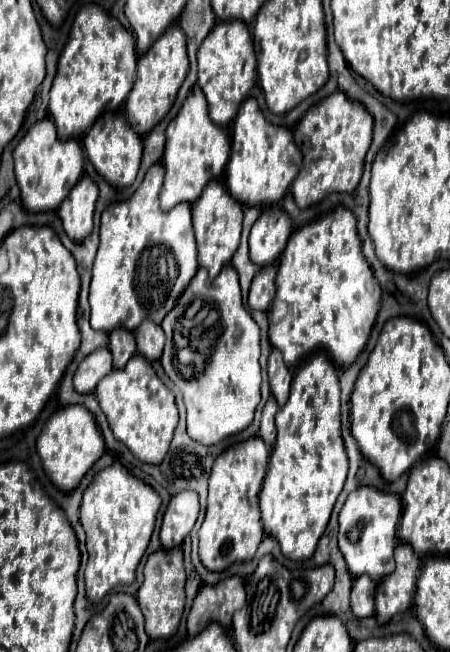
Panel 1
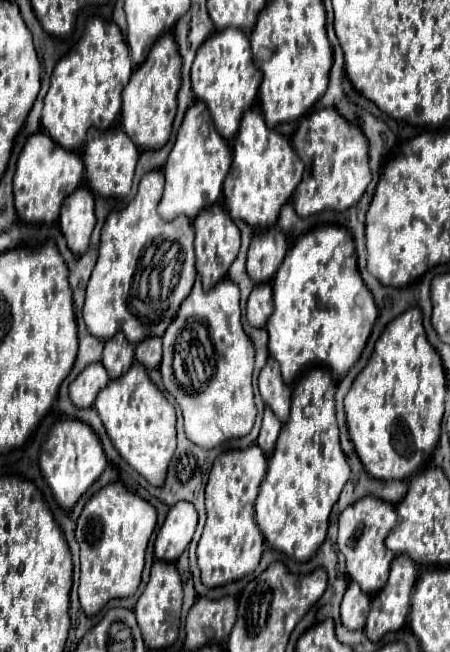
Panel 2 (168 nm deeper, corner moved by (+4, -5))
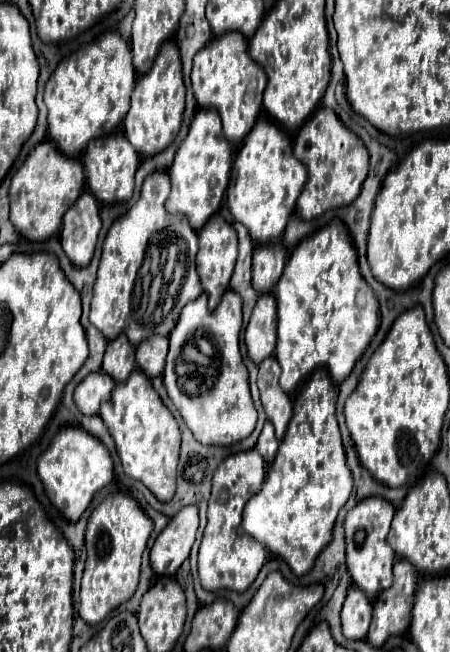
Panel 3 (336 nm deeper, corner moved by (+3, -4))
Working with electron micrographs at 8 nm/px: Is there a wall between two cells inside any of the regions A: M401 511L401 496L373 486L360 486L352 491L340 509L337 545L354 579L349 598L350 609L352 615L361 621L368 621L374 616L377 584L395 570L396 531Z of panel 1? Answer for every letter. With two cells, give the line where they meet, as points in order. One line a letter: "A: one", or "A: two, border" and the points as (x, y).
A: two, border (353, 578), (364, 573), (377, 583)

